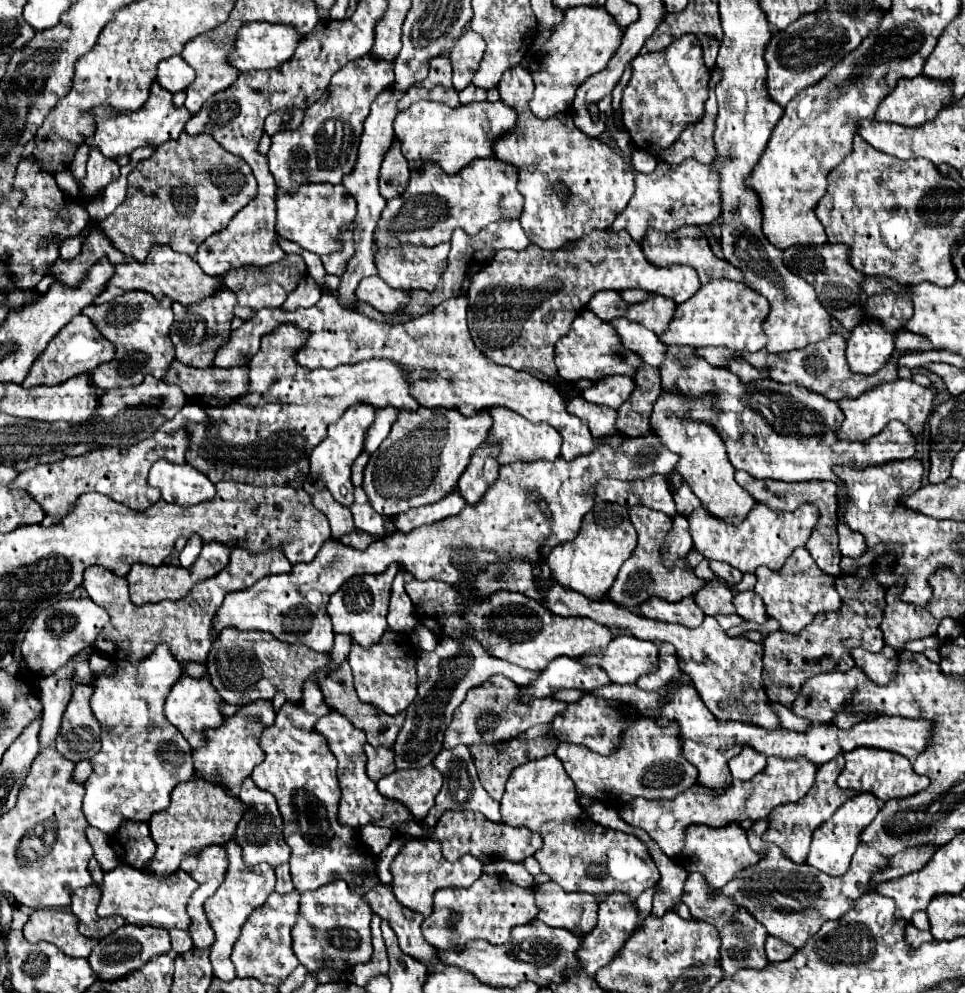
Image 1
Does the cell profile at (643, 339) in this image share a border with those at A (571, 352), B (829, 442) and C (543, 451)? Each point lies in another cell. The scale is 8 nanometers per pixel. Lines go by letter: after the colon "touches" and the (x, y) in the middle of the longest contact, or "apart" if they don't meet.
A: touches (624, 344)
B: touches (665, 358)
C: apart

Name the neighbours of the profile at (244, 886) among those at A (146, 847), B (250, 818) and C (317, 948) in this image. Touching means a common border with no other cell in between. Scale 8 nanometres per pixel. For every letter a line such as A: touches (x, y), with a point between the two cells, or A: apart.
A: apart
B: touches (246, 862)
C: apart

